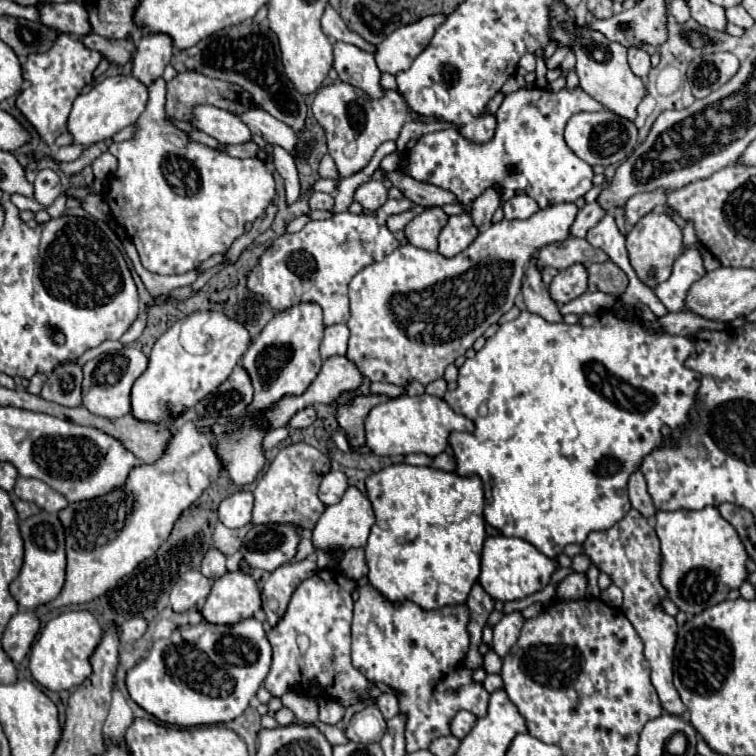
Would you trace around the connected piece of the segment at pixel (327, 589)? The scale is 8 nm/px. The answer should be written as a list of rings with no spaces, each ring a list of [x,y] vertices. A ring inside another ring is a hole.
[[[319,570],[315,572],[315,576],[303,580],[303,584],[297,586],[285,616],[267,634],[273,646],[273,664],[263,684],[273,696],[281,696],[289,688],[307,692],[307,688],[317,684],[323,688],[325,698],[333,698],[343,706],[349,706],[359,700],[359,694],[373,686],[359,670],[351,666],[349,626],[353,616],[353,588],[355,582],[347,580],[339,570]],[[301,636],[309,640],[309,646],[305,650],[299,648]]]

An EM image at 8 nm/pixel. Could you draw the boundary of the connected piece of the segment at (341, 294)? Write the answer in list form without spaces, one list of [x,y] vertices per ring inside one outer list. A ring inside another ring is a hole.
[[[399,198],[387,200],[373,214],[341,212],[327,220],[311,220],[301,232],[279,236],[249,270],[245,286],[251,294],[263,296],[275,312],[283,312],[299,302],[313,302],[321,306],[325,326],[347,322],[347,286],[351,278],[367,264],[383,260],[399,246],[385,222],[391,214],[401,214],[411,208],[415,208],[411,200]]]

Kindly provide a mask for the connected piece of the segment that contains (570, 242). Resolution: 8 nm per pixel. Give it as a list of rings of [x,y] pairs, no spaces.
[[[571,236],[563,242],[555,242],[555,244],[541,248],[537,254],[537,268],[543,270],[543,268],[551,266],[557,270],[565,270],[565,268],[573,266],[575,262],[587,264],[587,262],[605,262],[605,260],[607,260],[607,256],[603,250],[593,248],[583,238]]]

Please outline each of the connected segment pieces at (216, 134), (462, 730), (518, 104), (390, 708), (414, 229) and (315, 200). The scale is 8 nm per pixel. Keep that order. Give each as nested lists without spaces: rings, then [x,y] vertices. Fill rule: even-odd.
[[[197,106],[191,124],[223,144],[243,144],[249,142],[253,136],[247,124],[243,124],[237,114],[215,106]]]
[[[465,710],[457,712],[457,716],[451,722],[451,734],[463,740],[463,736],[467,736],[467,732],[471,732],[471,728],[475,726],[475,720],[477,716],[473,716],[471,712],[465,712]]]
[[[519,88],[505,96],[499,106],[497,130],[491,142],[471,144],[455,128],[443,128],[421,136],[415,146],[403,154],[399,170],[415,180],[435,184],[457,196],[463,206],[469,206],[487,188],[501,192],[501,202],[511,196],[527,194],[539,208],[559,202],[575,202],[593,188],[593,168],[575,156],[563,140],[567,120],[581,111],[604,110],[595,98],[577,88],[563,88],[559,92],[547,88]]]
[[[383,692],[383,694],[377,698],[377,708],[379,708],[381,714],[385,716],[385,720],[397,716],[397,714],[399,714],[397,696],[395,696],[395,694],[389,694],[389,692]]]
[[[429,208],[417,214],[405,226],[405,238],[409,244],[423,250],[437,250],[437,236],[441,228],[447,224],[449,216],[441,208]]]
[[[313,192],[311,198],[309,198],[309,208],[311,208],[311,210],[331,210],[331,208],[333,208],[333,198],[331,198],[331,194]]]

